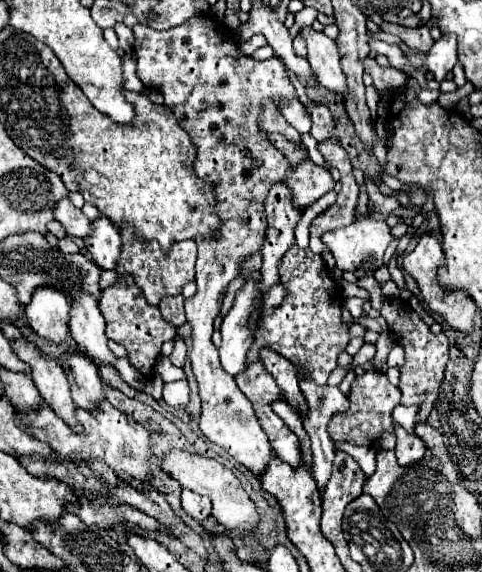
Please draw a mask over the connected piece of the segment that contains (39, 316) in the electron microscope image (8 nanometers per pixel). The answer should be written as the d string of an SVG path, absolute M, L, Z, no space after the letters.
M39 289L33 293L33 301L25 307L31 329L57 345L65 343L69 337L69 311L71 303L55 289Z

